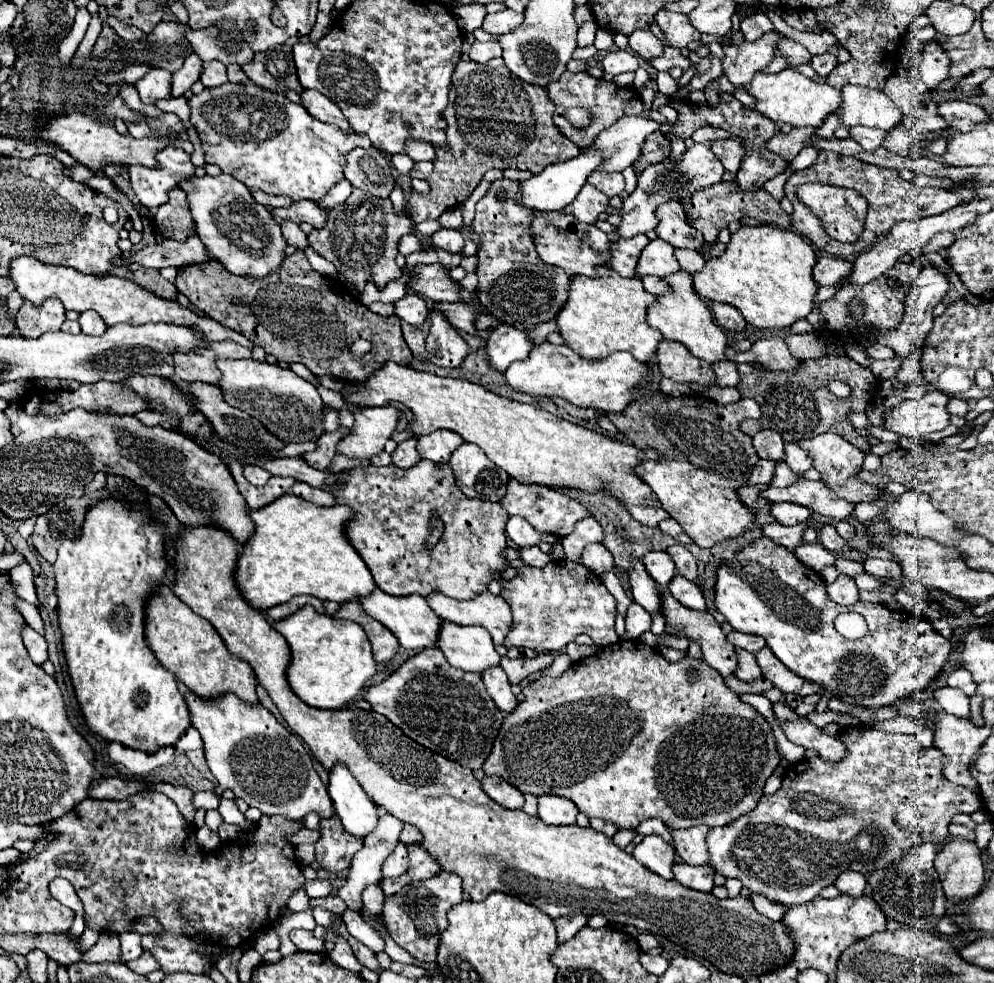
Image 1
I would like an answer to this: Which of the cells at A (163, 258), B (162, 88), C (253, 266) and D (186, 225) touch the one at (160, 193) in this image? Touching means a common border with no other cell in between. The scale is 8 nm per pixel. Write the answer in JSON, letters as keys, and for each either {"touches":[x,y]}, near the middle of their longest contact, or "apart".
{"A":"apart","B":"apart","C":{"touches":[184,179]},"D":{"touches":[165,200]}}

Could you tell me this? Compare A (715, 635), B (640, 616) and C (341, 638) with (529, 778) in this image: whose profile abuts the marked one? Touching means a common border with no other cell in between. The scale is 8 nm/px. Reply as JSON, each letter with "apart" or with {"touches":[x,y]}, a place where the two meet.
{"A":{"touches":[713,667]},"B":{"touches":[629,640]},"C":"apart"}

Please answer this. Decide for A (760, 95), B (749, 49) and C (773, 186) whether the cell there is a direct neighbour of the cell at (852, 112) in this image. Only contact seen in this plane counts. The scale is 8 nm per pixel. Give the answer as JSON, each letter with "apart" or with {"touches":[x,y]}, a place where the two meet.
{"A":{"touches":[841,101]},"B":"apart","C":"apart"}

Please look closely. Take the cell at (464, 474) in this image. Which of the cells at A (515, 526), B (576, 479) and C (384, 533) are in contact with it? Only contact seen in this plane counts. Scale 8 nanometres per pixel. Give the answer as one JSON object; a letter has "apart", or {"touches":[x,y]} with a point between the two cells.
{"A":"apart","B":{"touches":[489,457]},"C":{"touches":[463,492]}}

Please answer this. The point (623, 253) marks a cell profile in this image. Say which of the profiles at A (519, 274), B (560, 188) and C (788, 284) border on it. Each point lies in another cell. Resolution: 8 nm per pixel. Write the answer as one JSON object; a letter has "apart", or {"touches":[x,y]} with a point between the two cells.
{"A":"apart","B":"apart","C":"apart"}

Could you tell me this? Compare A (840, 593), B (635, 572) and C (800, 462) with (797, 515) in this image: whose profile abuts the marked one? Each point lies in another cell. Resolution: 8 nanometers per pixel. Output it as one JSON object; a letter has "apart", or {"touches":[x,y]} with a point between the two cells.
{"A":"apart","B":"apart","C":"apart"}

